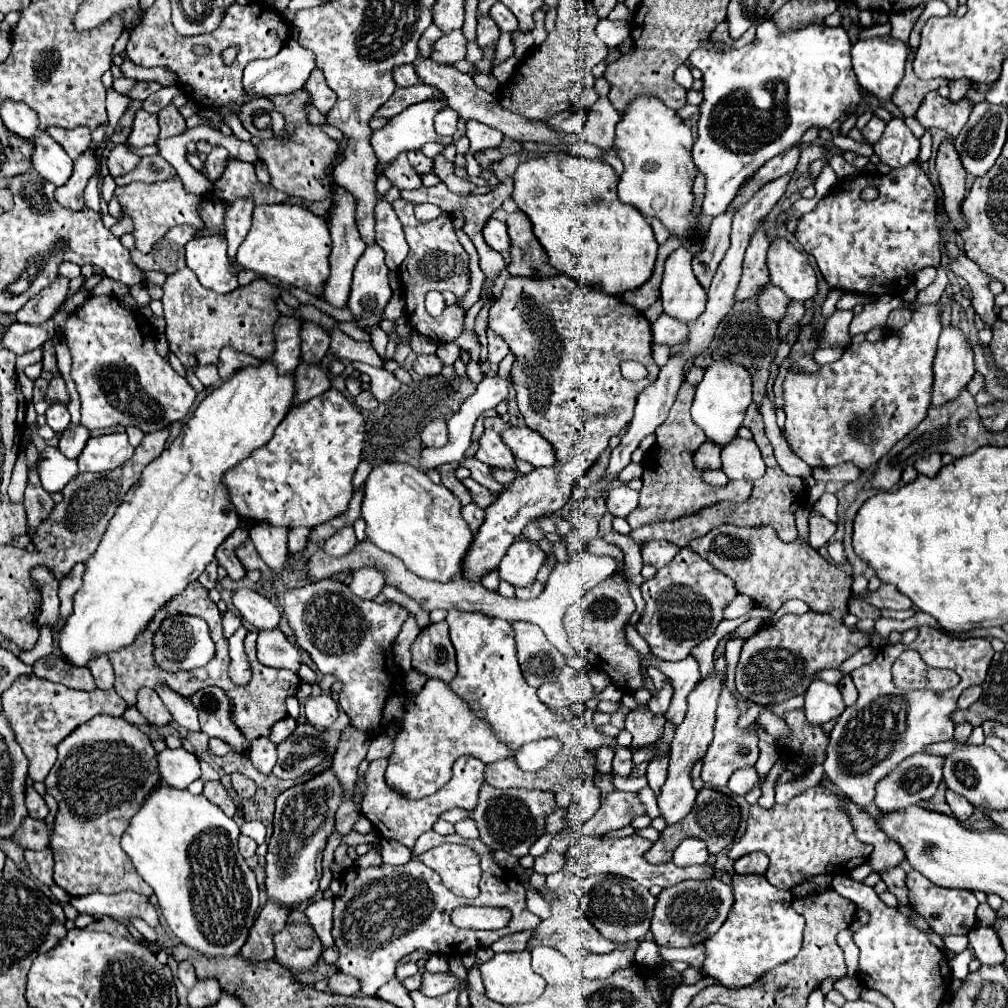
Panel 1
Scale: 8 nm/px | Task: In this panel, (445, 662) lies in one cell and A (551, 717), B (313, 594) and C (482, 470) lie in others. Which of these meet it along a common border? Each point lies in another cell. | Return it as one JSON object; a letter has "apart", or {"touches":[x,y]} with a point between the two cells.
{"A":{"touches":[454,650]},"B":{"touches":[440,679]},"C":"apart"}

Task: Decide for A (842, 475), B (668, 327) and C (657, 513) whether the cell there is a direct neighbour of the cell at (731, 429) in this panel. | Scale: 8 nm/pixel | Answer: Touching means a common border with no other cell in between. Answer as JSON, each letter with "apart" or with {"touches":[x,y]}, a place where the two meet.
{"A":"apart","B":"apart","C":{"touches":[691,417]}}

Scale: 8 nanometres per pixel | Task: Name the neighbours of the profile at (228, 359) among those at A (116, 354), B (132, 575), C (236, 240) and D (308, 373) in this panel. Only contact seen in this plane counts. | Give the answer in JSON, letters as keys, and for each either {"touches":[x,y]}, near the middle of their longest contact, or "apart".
{"A":"apart","B":{"touches":[243,368]},"C":"apart","D":"apart"}

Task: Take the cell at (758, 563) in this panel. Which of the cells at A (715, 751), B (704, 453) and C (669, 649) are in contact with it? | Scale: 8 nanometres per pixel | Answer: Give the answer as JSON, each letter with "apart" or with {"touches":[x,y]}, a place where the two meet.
{"A":"apart","B":"apart","C":{"touches":[715,567]}}

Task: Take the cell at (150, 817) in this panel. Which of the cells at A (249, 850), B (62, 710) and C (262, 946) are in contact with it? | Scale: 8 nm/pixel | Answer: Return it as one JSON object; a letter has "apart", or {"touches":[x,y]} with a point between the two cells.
{"A":{"touches":[238,847]},"B":"apart","C":{"touches":[248,934]}}

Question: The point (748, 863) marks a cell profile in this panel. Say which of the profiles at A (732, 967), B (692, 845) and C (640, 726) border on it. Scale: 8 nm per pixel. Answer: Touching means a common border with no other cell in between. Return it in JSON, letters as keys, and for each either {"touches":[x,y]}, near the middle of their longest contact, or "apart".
{"A":{"touches":[749,874]},"B":"apart","C":"apart"}

